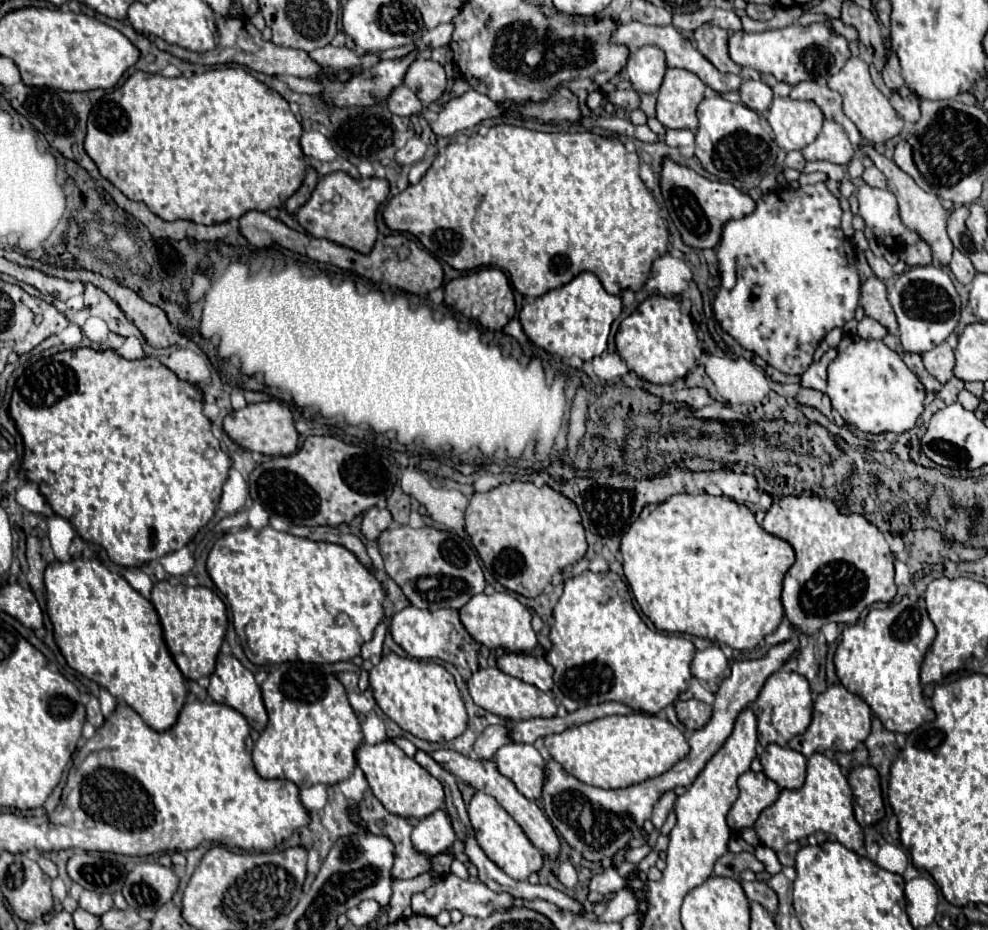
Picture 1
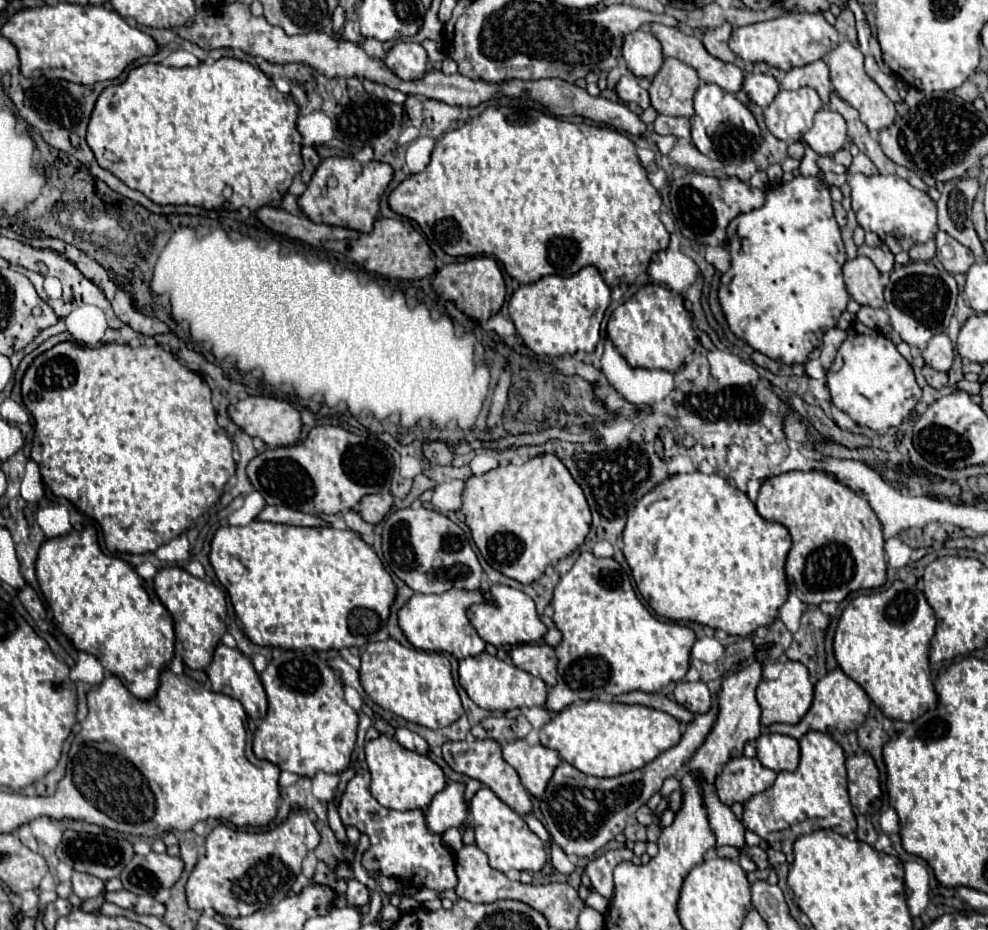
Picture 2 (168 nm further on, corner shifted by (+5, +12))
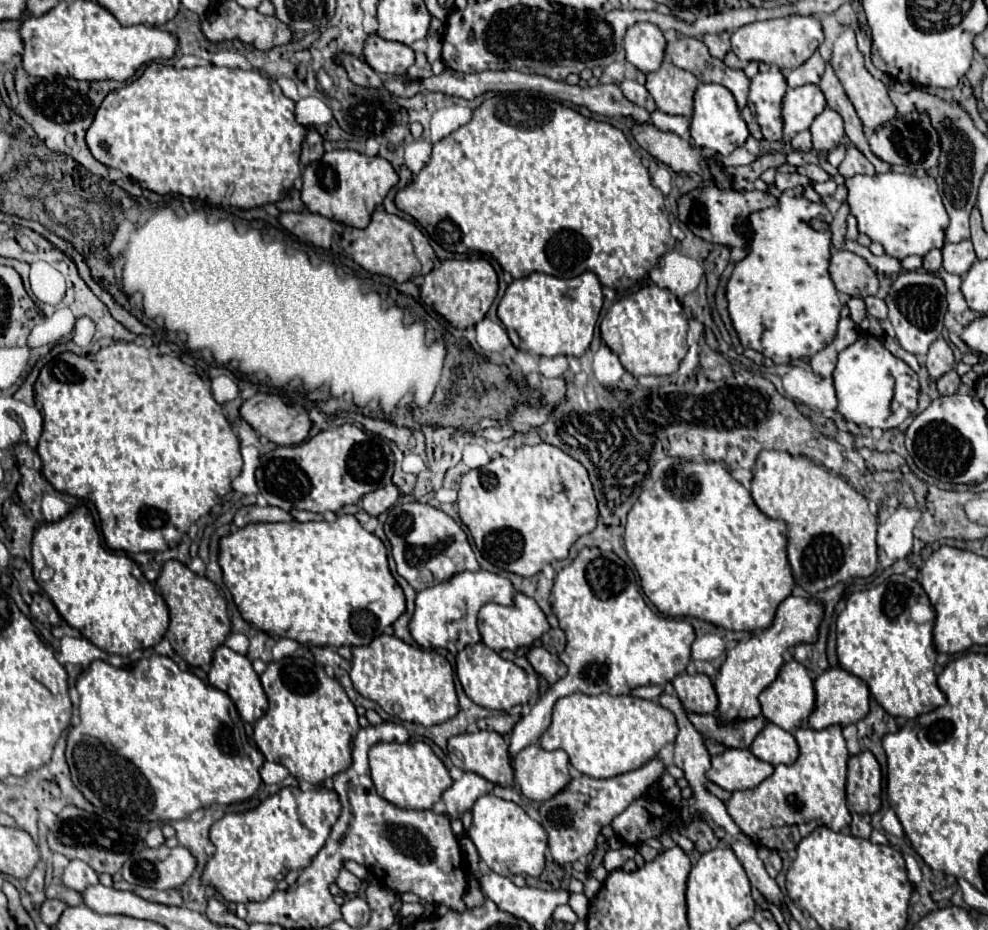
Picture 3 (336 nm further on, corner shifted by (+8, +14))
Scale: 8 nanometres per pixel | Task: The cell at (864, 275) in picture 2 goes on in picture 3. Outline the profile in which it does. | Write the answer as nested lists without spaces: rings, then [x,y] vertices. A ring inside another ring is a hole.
[[[845,249],[831,253],[829,273],[837,291],[849,297],[865,299],[869,295],[875,295],[879,289],[879,281],[871,265],[863,257]]]

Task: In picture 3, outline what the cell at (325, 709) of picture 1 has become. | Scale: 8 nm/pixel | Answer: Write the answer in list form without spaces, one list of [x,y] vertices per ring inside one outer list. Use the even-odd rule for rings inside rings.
[[[289,657],[283,661],[271,661],[261,675],[261,683],[269,699],[269,709],[265,717],[255,723],[255,743],[267,761],[283,763],[293,777],[313,785],[321,785],[325,779],[351,767],[351,739],[359,725],[355,707],[337,679],[329,677],[323,667],[317,667],[307,659]]]

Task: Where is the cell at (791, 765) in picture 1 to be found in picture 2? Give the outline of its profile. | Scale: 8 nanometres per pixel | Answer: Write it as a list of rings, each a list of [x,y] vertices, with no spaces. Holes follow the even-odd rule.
[[[762,733],[756,741],[756,751],[760,763],[776,773],[794,771],[800,761],[798,741],[788,735]]]

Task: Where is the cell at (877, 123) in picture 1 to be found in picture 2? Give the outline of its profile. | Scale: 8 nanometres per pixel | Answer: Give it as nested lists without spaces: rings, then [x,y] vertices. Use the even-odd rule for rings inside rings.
[[[842,41],[836,49],[832,49],[830,55],[826,57],[826,65],[830,69],[832,87],[836,89],[838,97],[860,113],[862,123],[870,131],[880,131],[884,127],[890,127],[890,123],[896,117],[894,103],[884,95],[884,91],[878,91],[878,85],[866,75],[866,71],[864,71],[864,55],[858,49],[854,49],[850,41]]]

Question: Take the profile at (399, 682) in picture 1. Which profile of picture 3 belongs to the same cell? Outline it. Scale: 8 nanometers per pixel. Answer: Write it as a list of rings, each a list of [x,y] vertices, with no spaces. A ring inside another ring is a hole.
[[[379,635],[367,647],[353,647],[349,675],[353,687],[363,697],[375,701],[385,713],[401,721],[431,727],[455,717],[459,711],[449,661],[433,649],[411,647],[395,635]]]

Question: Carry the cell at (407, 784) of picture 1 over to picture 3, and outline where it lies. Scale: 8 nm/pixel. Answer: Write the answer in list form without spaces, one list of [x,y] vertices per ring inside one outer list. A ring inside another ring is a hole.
[[[425,741],[375,743],[369,749],[369,765],[377,793],[401,809],[431,809],[441,801],[443,791],[453,783],[449,769]]]

